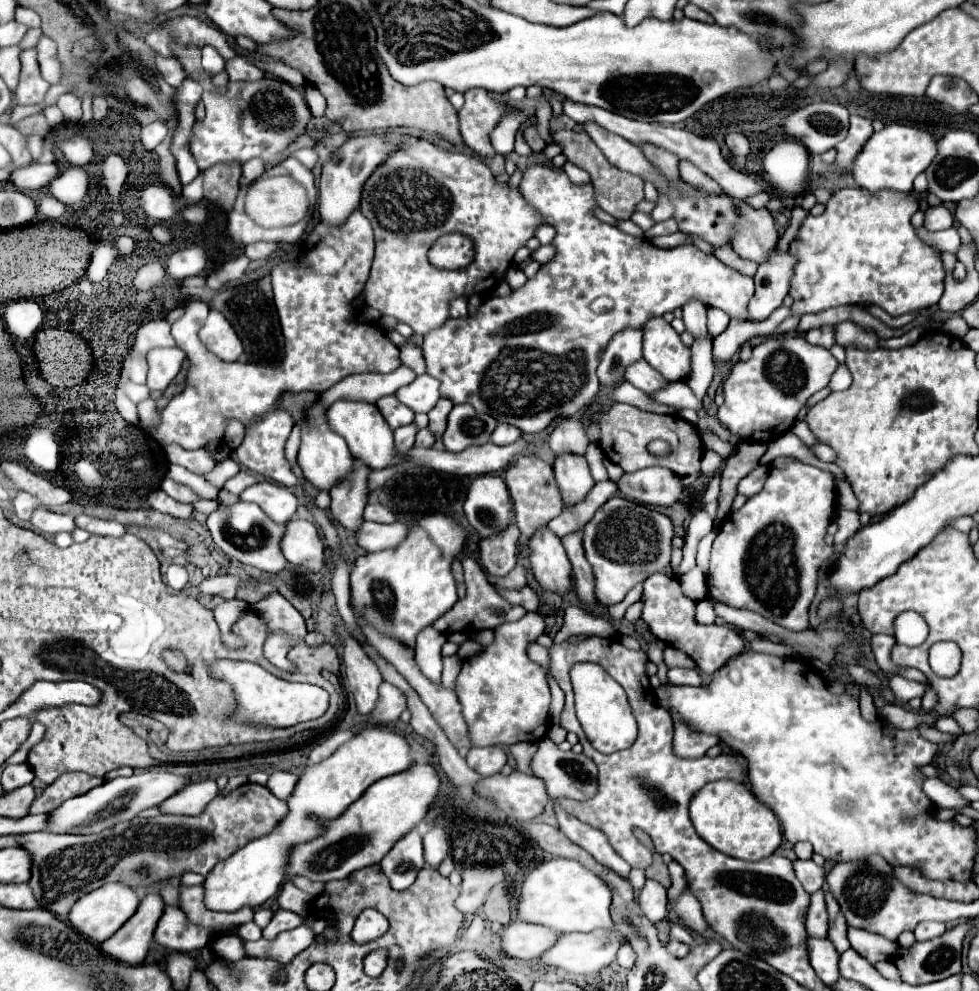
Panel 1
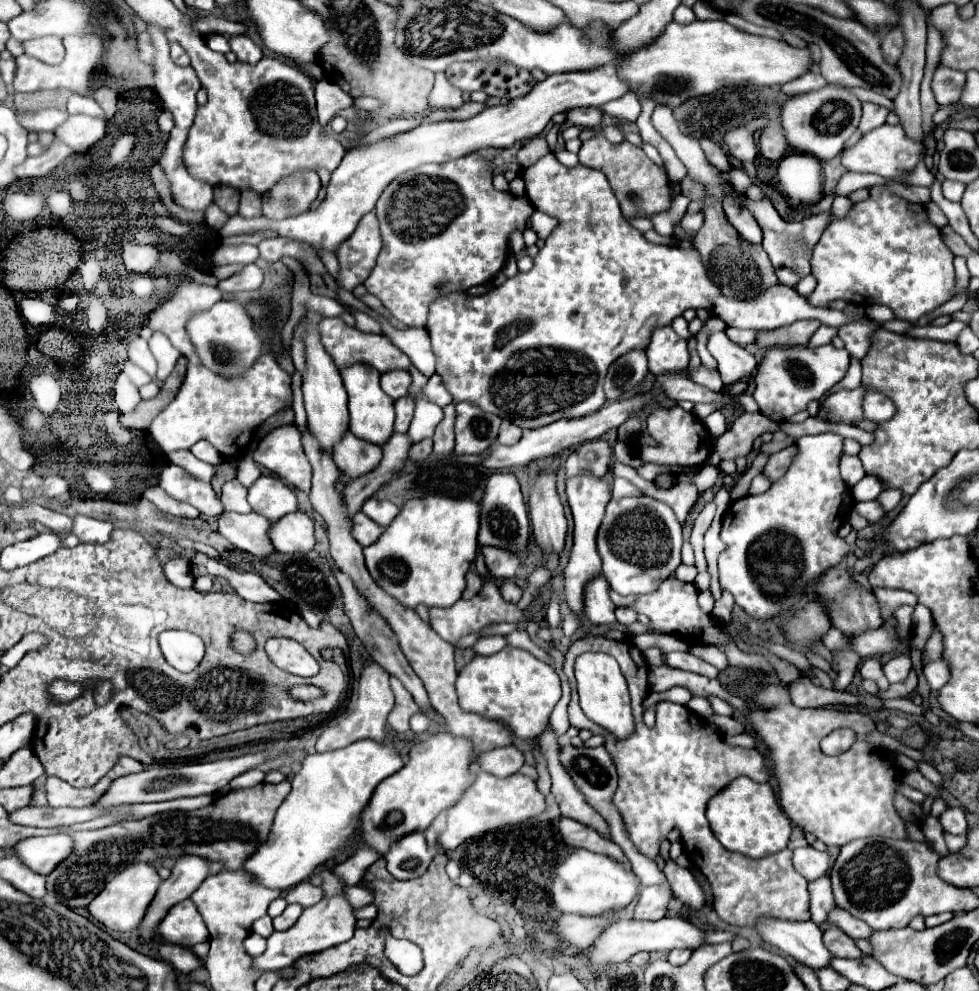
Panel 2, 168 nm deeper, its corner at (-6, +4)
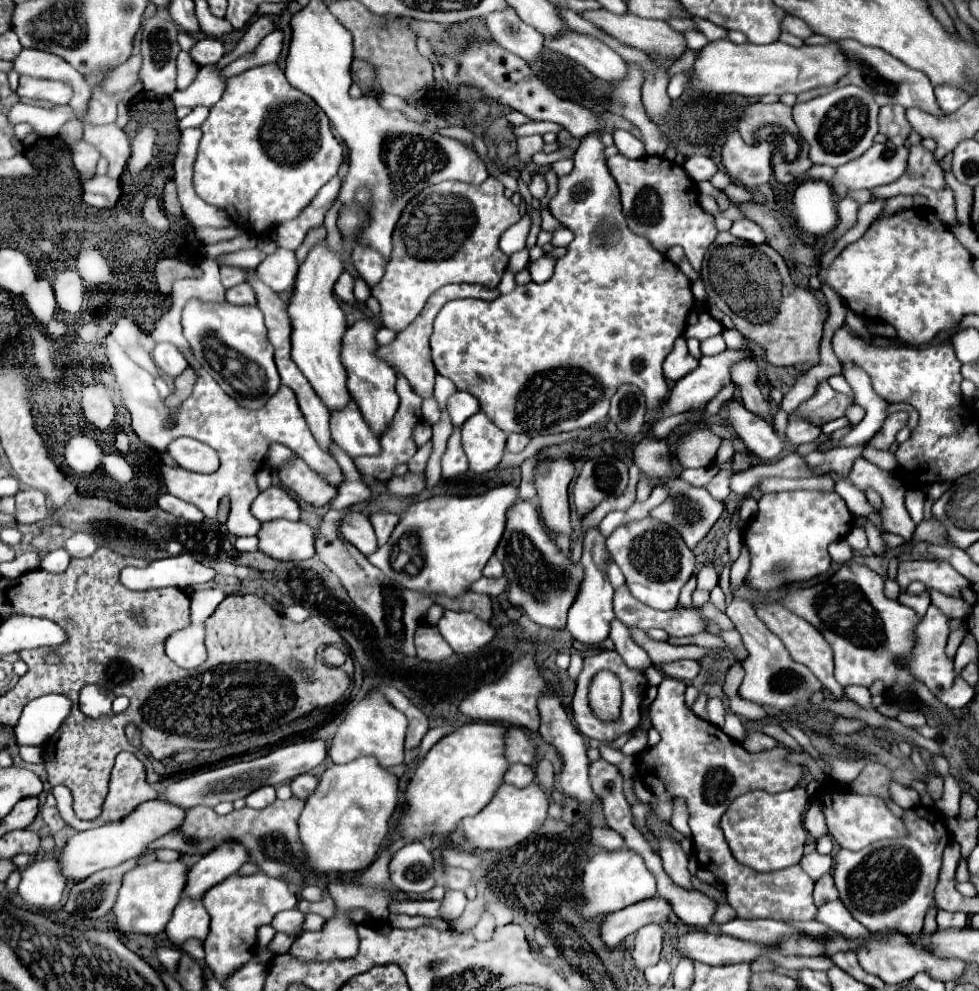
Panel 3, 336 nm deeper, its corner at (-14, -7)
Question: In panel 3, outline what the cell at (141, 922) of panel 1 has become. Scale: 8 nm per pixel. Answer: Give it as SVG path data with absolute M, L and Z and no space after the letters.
M222 843L208 855L204 855L186 875L186 887L184 897L190 899L202 899L204 893L224 881L226 877L234 875L240 865L248 861L248 853L240 843Z

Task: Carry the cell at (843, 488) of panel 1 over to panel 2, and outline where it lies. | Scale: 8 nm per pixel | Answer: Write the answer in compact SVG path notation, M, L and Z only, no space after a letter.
M884 490L880 496L878 496L878 502L884 506L884 510L894 510L898 504L900 504L900 500L904 498L904 492L902 490Z

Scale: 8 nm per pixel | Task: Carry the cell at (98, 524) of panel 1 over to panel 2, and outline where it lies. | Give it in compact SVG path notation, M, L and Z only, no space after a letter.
M76 516L74 526L72 526L72 534L76 534L82 544L106 542L110 538L112 530L114 530L114 526L110 522L100 522L100 520L86 518L86 516Z

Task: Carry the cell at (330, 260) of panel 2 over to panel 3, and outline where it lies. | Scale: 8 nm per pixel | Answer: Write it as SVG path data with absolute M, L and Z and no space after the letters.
M355 278L354 296L360 302L365 302L371 295L370 288L361 278Z

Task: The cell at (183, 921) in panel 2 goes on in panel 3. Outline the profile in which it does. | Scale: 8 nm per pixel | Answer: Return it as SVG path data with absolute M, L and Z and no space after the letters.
M182 897L174 909L172 919L166 925L166 935L174 947L180 947L188 939L204 941L210 933L210 915L202 901Z

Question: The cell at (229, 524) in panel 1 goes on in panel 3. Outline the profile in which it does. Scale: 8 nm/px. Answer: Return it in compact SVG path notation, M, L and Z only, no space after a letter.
M236 537L234 547L238 551L258 551L258 537Z

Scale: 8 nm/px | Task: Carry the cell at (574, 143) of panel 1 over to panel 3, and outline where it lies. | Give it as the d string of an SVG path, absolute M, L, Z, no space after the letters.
M614 155L606 159L608 171L614 179L618 179L618 187L622 193L622 207L628 221L628 227L646 237L656 251L666 251L674 245L680 245L698 271L704 259L706 249L714 243L718 231L714 227L712 215L704 213L696 201L696 183L686 175L686 171L668 161L664 157L650 155L646 159L626 159L624 155Z

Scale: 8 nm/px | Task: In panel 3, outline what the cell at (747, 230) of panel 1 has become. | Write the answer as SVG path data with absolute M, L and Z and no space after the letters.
M734 221L730 233L734 237L740 237L740 239L750 241L750 243L756 243L756 245L766 243L766 237L764 237L762 229L754 221Z

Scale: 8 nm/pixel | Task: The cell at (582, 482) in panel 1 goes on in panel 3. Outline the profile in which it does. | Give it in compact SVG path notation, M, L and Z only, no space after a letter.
M592 527L586 531L584 535L584 545L582 545L582 581L580 581L580 589L578 595L568 611L568 631L574 635L576 641L582 643L602 643L608 637L610 631L610 621L614 619L614 611L612 611L612 595L614 589L610 585L610 579L606 575L606 567L612 561L608 547L606 547L606 537L600 533L598 527Z

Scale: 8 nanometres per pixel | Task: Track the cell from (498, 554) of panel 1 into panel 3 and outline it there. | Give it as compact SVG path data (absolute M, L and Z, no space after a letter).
M504 573L502 577L498 579L488 579L488 577L482 577L478 579L474 585L472 585L472 591L476 593L484 593L484 595L490 595L490 597L496 597L500 595L502 591L508 589L508 575Z

